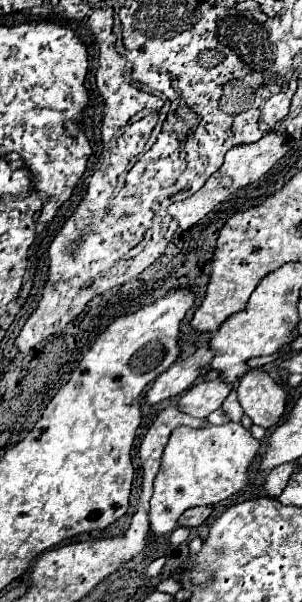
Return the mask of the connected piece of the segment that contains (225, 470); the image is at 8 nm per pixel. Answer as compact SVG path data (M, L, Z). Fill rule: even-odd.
M241 423L205 425L201 429L177 427L169 437L163 453L163 467L155 479L155 493L151 497L151 529L157 535L171 533L177 519L195 505L215 505L233 493L241 491L249 477L247 469L255 461L261 443Z

